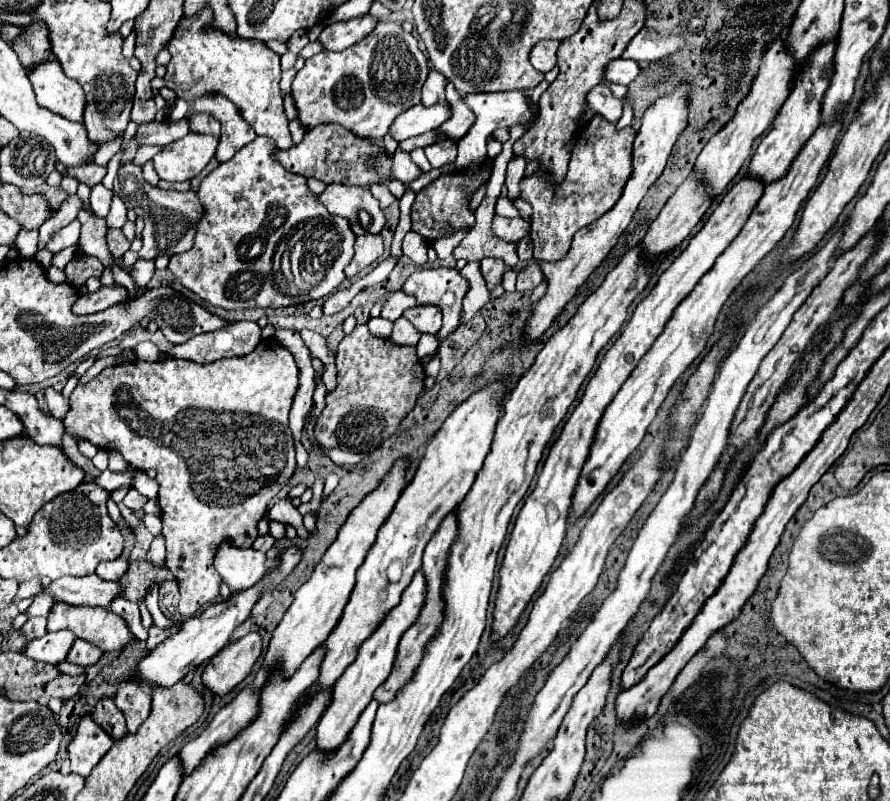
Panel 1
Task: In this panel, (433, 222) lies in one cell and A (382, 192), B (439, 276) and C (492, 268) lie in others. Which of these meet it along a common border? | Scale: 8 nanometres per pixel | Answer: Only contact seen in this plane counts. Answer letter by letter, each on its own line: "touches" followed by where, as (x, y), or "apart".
A: apart
B: apart
C: apart

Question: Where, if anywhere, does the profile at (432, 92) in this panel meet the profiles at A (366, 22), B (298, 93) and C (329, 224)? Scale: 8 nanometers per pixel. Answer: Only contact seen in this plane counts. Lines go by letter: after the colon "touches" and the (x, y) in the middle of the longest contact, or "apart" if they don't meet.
A: apart
B: touches (423, 85)
C: apart

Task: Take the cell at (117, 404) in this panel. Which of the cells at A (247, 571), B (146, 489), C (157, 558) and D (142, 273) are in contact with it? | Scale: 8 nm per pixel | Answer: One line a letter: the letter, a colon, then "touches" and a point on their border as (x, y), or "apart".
A: touches (216, 549)
B: touches (159, 487)
C: touches (164, 549)
D: apart

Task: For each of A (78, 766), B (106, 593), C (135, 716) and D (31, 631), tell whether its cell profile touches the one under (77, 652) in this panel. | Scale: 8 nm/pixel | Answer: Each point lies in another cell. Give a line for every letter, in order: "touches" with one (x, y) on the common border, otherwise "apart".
A: apart
B: apart
C: apart
D: apart

